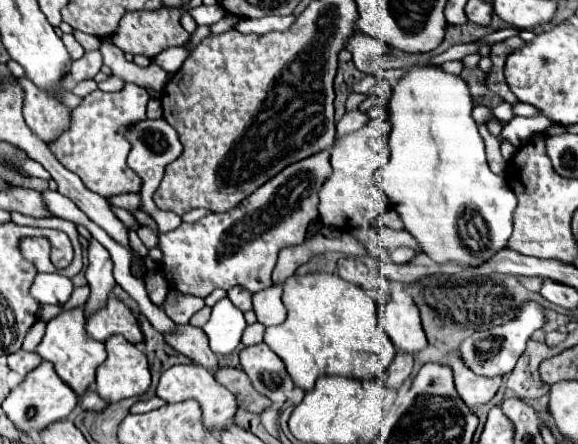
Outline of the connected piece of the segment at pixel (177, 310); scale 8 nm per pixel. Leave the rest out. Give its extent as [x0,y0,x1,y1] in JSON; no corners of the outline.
[163,293,205,325]

